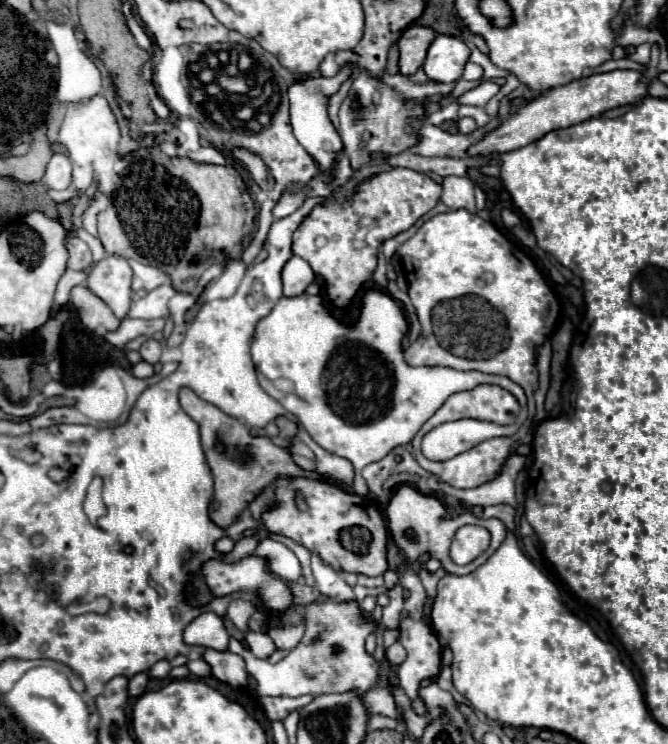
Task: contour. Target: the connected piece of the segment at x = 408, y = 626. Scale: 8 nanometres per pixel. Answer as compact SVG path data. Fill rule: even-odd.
M404 618L400 622L400 638L398 642L406 648L408 656L406 660L398 666L398 680L402 690L406 692L406 696L410 698L410 706L416 714L424 716L426 714L426 704L422 702L422 698L418 696L420 690L420 682L426 678L432 678L440 672L440 642L438 636L434 634L434 630L424 622L424 620L414 620L414 618Z

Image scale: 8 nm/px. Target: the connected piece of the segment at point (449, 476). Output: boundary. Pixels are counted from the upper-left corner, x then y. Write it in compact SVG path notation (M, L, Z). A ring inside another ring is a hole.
M520 432L514 434L514 436L508 436L508 438L490 438L490 440L480 442L480 444L474 446L472 450L468 450L468 452L464 452L464 454L458 454L456 458L446 460L446 462L432 462L432 460L424 458L422 452L420 452L420 442L422 442L422 440L414 438L414 440L412 440L412 454L414 454L416 462L418 462L424 470L436 474L442 482L446 482L446 484L450 484L450 486L454 486L454 488L474 488L474 486L480 486L482 482L488 482L490 478L494 478L494 476L502 470L502 466L506 464L508 456L510 456L512 444L514 444L516 440L520 440L520 438L522 438Z

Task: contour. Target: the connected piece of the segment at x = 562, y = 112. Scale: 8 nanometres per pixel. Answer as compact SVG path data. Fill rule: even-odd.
M614 70L614 72L592 74L592 76L574 80L570 84L542 92L538 94L538 98L532 98L530 102L526 102L520 110L510 114L510 118L502 122L496 130L488 132L480 142L472 144L468 148L468 156L496 156L496 154L518 150L522 146L528 146L530 142L536 142L538 138L546 136L552 130L574 126L578 122L590 120L618 106L636 104L646 96L646 92L648 92L648 78L636 70Z

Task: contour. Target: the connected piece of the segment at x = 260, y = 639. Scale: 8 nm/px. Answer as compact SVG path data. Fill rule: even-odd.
M248 632L246 634L246 644L256 658L270 658L272 652L276 650L272 638L264 632Z

